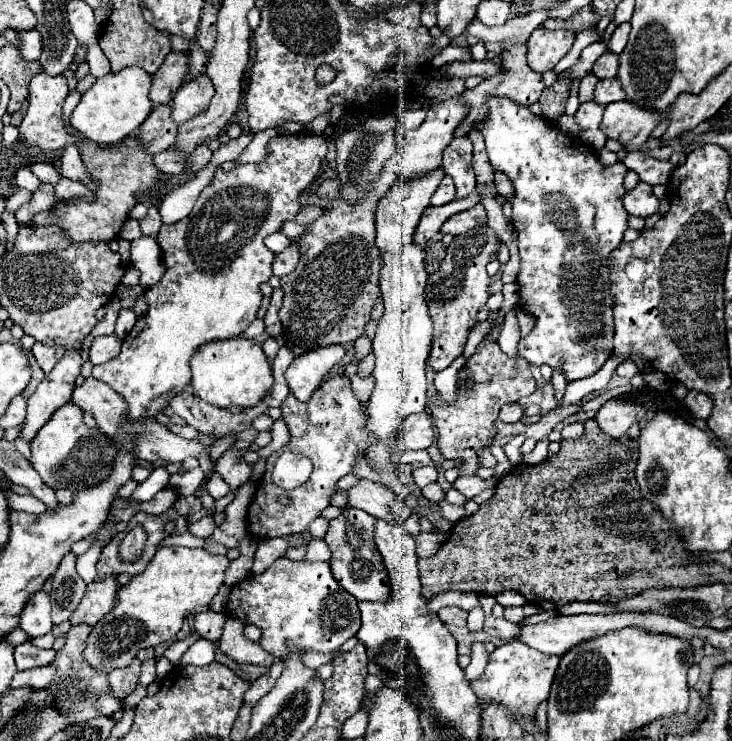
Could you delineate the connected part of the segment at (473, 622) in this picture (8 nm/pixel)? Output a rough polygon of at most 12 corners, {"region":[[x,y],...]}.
{"region":[[482,609],[468,611],[466,627],[470,631],[480,631],[484,625]]}

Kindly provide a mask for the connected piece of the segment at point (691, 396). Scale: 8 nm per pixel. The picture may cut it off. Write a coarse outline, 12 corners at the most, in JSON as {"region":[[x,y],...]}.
{"region":[[698,391],[684,397],[694,417],[706,419],[712,411],[710,397]]}

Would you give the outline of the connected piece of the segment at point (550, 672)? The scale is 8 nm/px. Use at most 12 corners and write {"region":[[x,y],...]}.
{"region":[[512,641],[472,683],[480,703],[534,717],[560,659]]}

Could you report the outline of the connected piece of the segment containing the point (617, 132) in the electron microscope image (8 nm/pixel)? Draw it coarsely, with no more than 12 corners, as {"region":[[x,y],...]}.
{"region":[[628,101],[604,105],[600,129],[640,147],[666,113]]}

